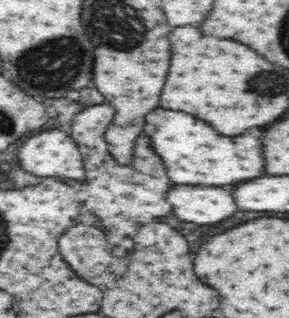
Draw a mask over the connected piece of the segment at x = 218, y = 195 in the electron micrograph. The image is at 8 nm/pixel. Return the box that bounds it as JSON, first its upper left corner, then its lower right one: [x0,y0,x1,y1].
[174,186,238,224]

